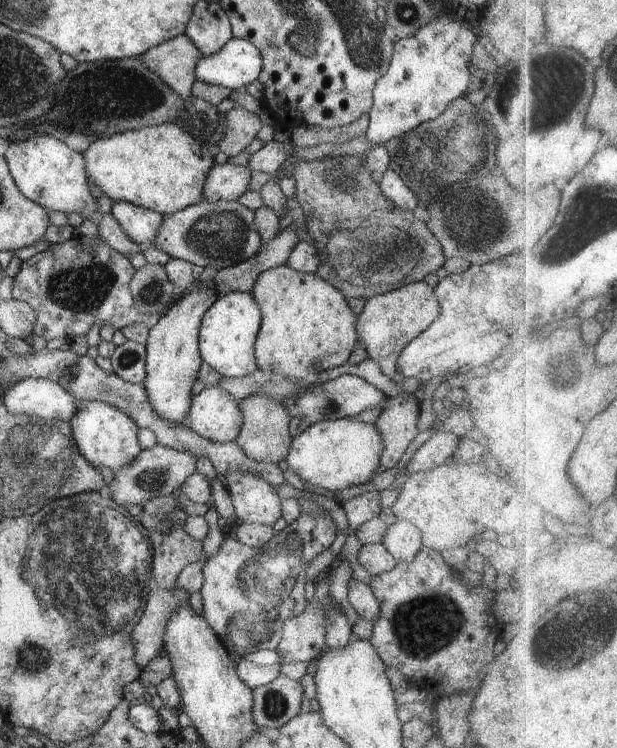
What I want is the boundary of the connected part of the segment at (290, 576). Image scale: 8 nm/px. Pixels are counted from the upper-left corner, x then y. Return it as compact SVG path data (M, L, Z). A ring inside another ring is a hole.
M323 510L322 514L314 517L300 514L297 520L292 524L287 524L283 530L261 547L250 548L234 538L225 538L222 541L220 548L203 564L203 585L200 593L203 604L202 615L214 629L228 652L236 657L244 658L250 652L277 648L283 635L285 620L301 615L306 607L304 586L308 564L331 546L339 532L330 513Z

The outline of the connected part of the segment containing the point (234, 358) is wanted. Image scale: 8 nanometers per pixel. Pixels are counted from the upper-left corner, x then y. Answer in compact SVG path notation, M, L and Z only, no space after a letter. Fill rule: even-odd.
M232 291L220 294L216 302L206 309L199 330L199 353L204 363L208 363L222 377L245 377L257 369L255 340L261 325L261 312L257 302L249 292Z

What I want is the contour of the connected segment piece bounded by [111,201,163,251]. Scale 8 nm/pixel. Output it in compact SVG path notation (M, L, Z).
M114 201L111 213L136 245L151 251L163 214L128 201Z

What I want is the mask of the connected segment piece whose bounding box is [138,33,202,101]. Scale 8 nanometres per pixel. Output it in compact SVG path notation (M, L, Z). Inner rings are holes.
M184 33L146 49L138 58L174 92L186 101L191 98L191 88L197 79L195 66L202 54Z

